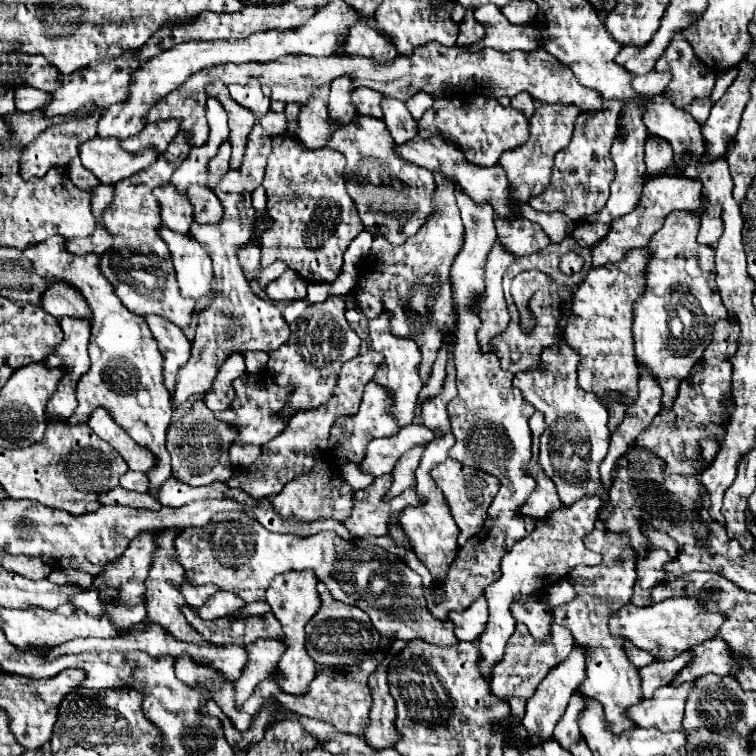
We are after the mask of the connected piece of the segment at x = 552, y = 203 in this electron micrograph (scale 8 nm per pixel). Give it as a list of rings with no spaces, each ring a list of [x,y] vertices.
[[[605,101],[605,113],[581,113],[577,117],[571,143],[561,149],[555,157],[553,175],[549,187],[529,199],[529,205],[537,211],[561,211],[573,221],[581,221],[593,213],[599,213],[609,199],[609,183],[615,177],[615,165],[611,161],[609,149],[617,131],[617,113],[621,105],[617,101]]]

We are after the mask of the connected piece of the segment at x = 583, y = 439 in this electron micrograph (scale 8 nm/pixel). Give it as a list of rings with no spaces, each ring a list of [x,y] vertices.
[[[561,343],[549,347],[541,355],[541,365],[533,373],[517,373],[513,377],[513,385],[521,391],[525,401],[545,415],[539,465],[541,471],[555,483],[561,503],[573,505],[587,495],[599,495],[603,503],[607,503],[609,491],[601,483],[599,463],[605,459],[609,449],[609,415],[605,413],[605,405],[597,401],[597,395],[587,393],[577,385],[577,363],[577,353],[573,353],[567,345]]]

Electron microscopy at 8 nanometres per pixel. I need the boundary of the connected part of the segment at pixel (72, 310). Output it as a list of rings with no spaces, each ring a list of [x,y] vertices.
[[[49,281],[49,289],[45,291],[41,305],[47,313],[58,319],[64,316],[75,319],[93,317],[85,297],[81,297],[81,293],[77,293],[77,289],[71,285],[65,285],[65,281]]]

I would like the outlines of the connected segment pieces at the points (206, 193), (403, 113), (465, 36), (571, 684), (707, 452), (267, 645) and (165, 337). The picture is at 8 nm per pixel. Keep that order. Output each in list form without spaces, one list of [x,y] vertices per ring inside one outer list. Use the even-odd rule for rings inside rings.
[[[189,185],[187,195],[193,205],[193,219],[197,223],[217,223],[219,221],[221,201],[215,197],[213,191],[209,191],[205,185]]]
[[[383,97],[383,109],[385,109],[385,125],[391,131],[391,137],[397,145],[403,145],[411,141],[417,135],[417,123],[407,111],[403,101],[393,101],[391,97]]]
[[[467,9],[465,19],[459,23],[461,25],[461,33],[457,43],[473,43],[479,41],[485,35],[485,29],[481,29],[481,25],[477,25],[477,21],[473,21],[473,9]]]
[[[575,645],[571,655],[561,661],[561,665],[553,667],[547,677],[537,685],[535,695],[527,701],[527,711],[525,711],[525,727],[529,737],[528,745],[539,745],[553,737],[555,723],[561,719],[561,713],[565,711],[565,705],[569,703],[569,697],[579,685],[585,681],[585,649],[581,645]]]
[[[709,437],[709,439],[701,441],[701,449],[703,449],[703,457],[711,463],[711,461],[713,461],[713,457],[717,455],[719,445],[717,445],[717,441],[713,441],[713,437]]]
[[[259,639],[259,641],[251,643],[251,645],[245,645],[245,649],[249,653],[249,661],[247,661],[247,665],[243,669],[243,677],[239,677],[233,683],[239,705],[243,705],[249,699],[253,689],[263,679],[271,679],[271,671],[275,669],[281,653],[285,651],[285,643]]]
[[[145,317],[145,319],[147,319],[147,325],[159,345],[159,351],[165,359],[165,365],[163,365],[165,385],[173,393],[177,369],[181,369],[181,365],[187,363],[191,343],[183,335],[183,331],[177,325],[173,325],[171,321],[165,321],[163,317]]]

